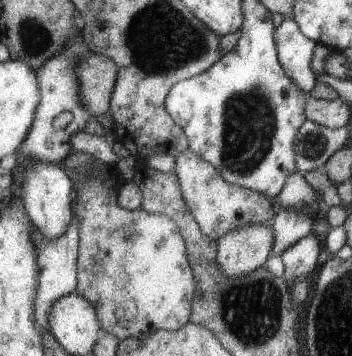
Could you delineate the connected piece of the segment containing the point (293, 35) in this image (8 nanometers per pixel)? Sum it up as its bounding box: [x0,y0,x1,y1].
[273,19,317,92]

